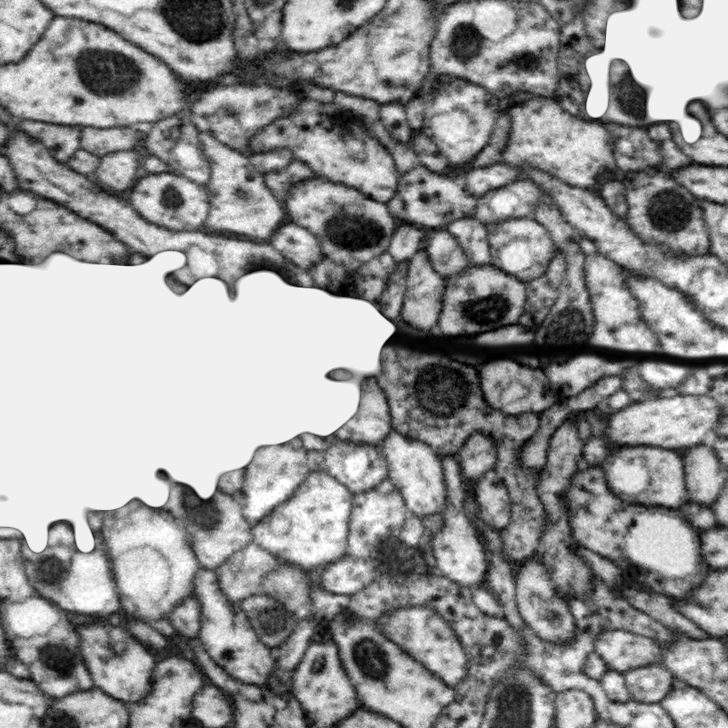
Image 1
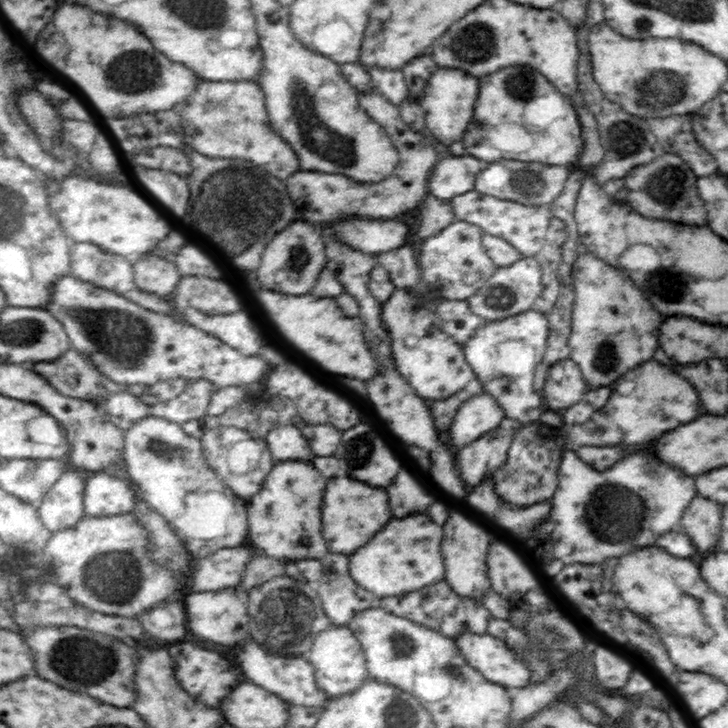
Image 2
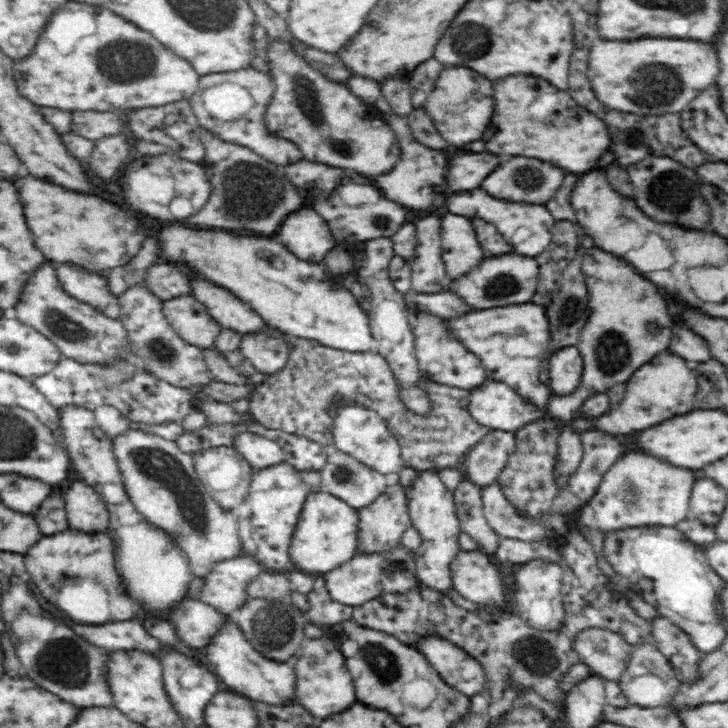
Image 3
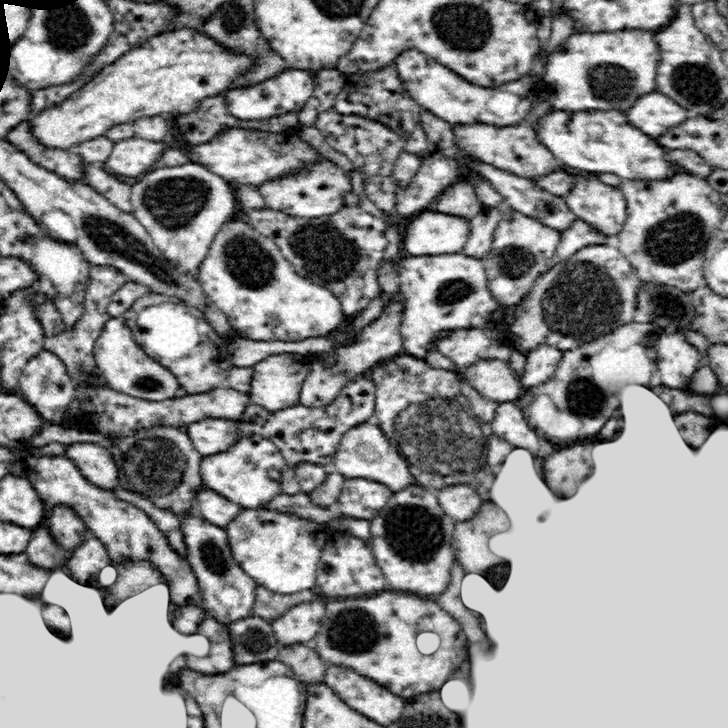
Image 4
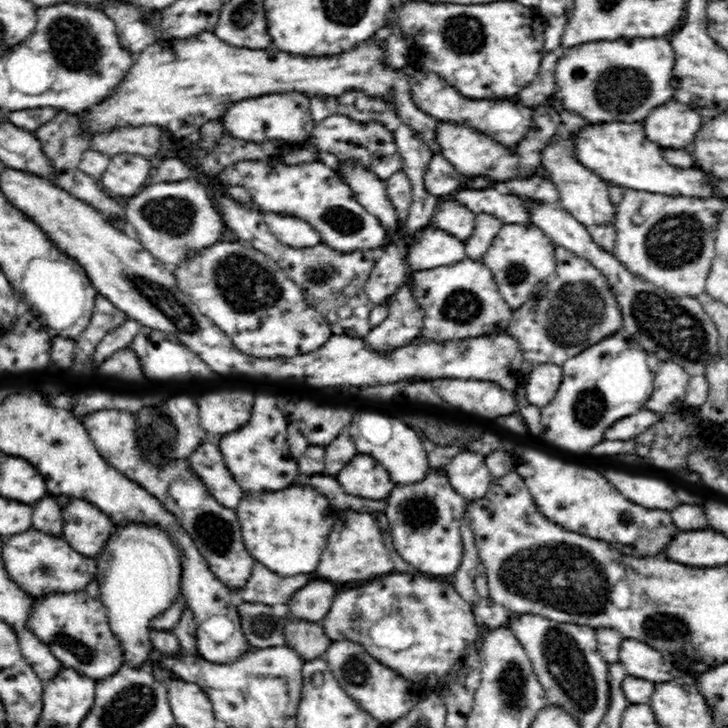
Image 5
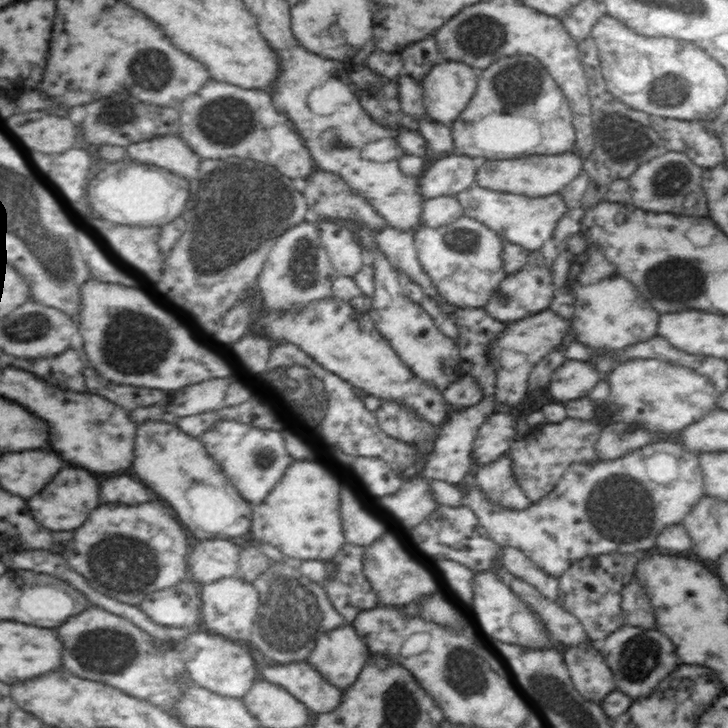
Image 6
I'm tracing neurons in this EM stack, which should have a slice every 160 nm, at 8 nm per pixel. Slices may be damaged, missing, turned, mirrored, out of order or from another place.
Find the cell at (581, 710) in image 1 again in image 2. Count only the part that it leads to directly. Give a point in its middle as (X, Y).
(614, 665)

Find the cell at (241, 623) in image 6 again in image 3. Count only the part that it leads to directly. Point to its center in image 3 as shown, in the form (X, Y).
(197, 623)

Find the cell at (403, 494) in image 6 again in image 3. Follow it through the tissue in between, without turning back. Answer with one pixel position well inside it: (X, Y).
(381, 525)

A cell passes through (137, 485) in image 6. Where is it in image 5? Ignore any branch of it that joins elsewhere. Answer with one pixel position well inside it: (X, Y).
(85, 529)

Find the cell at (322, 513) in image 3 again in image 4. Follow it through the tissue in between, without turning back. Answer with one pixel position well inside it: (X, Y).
(282, 552)

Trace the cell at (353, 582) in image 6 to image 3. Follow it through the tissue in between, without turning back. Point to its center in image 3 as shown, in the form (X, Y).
(324, 611)

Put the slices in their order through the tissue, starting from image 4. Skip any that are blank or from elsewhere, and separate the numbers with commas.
4, 5, 1, 3, 2, 6

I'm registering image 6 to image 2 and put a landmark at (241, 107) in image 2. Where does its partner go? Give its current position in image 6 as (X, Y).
(239, 108)

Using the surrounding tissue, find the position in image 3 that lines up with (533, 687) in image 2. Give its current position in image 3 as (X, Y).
(520, 700)

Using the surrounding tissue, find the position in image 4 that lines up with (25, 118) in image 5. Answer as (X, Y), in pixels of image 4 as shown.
(27, 105)

